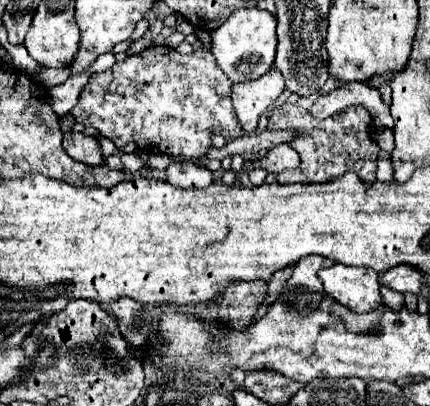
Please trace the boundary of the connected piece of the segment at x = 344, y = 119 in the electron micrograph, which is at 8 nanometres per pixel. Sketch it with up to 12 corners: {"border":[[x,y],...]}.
{"border":[[283,104],[269,130],[295,130],[289,142],[307,178],[345,172],[373,182],[379,146],[371,116],[351,106],[327,120]]}

